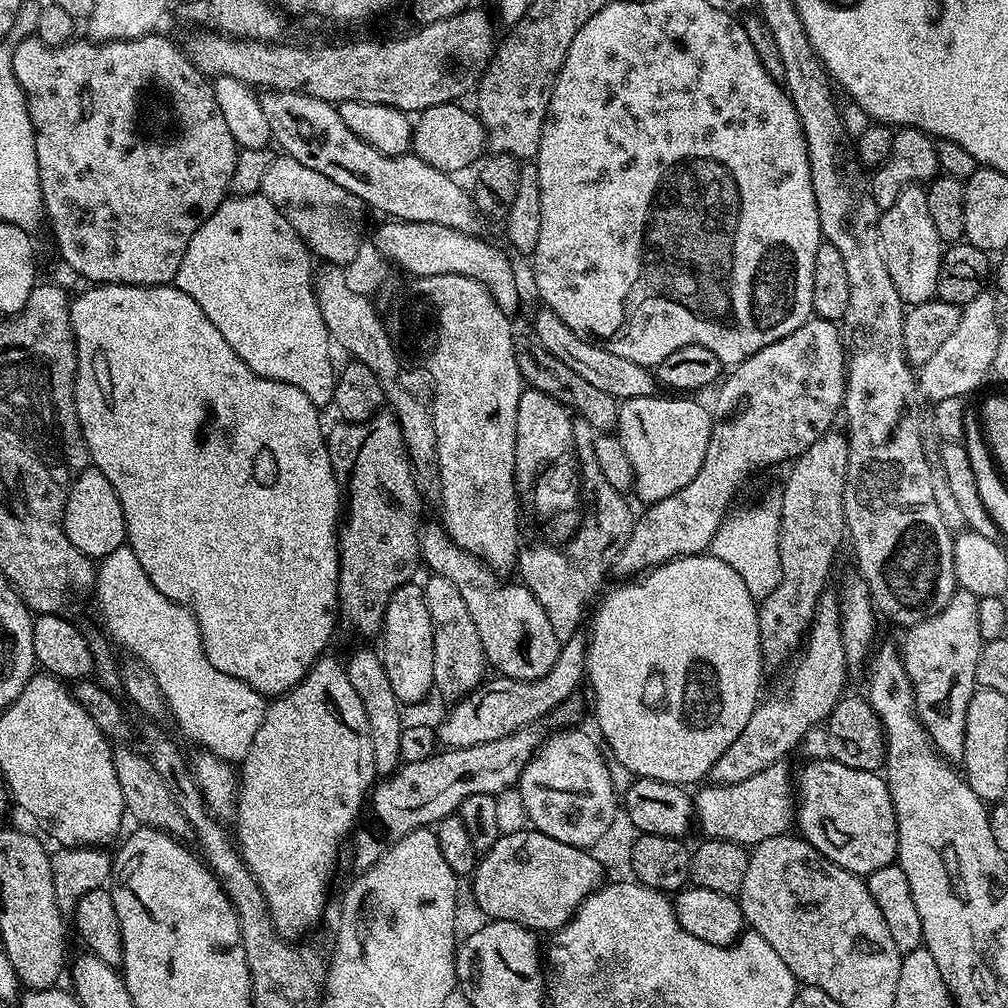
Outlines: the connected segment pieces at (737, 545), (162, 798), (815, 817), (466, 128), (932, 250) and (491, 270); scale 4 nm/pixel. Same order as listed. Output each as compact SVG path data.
M773 494L766 497L757 508L735 512L725 519L714 534L710 552L742 577L742 582L746 582L746 590L750 590L750 594L759 602L768 597L780 581L780 497Z
M116 746L112 750L114 762L114 774L118 774L118 786L122 786L122 798L124 799L124 811L129 817L137 821L137 825L146 828L157 828L175 840L188 842L193 839L192 827L182 814L178 802L174 802L174 794L166 790L166 782L162 782L162 774L154 770L147 755L143 751L135 752L132 746Z
M831 758L812 760L800 772L798 811L794 820L799 835L830 862L867 878L874 870L896 860L896 815L887 779L883 775L854 770Z
M456 102L443 103L442 106L428 107L415 119L412 129L411 151L430 166L449 174L458 174L458 171L468 167L487 147L487 128L480 118L471 109L464 109Z
M911 184L898 194L898 202L894 202L894 206L881 211L880 245L882 258L886 258L886 270L890 272L890 282L894 282L894 290L898 290L905 305L921 304L936 296L942 242L938 238L938 230L934 230L934 222L926 206L926 191L921 185Z
M389 219L377 230L374 243L381 257L385 261L393 260L404 272L409 272L409 277L423 278L425 276L441 276L442 274L458 274L466 278L474 278L488 288L488 293L494 298L496 305L509 314L515 314L520 308L520 288L516 285L516 272L508 261L506 253L495 248L494 245L481 238L479 235L460 233L450 226L439 225L438 222L404 221Z

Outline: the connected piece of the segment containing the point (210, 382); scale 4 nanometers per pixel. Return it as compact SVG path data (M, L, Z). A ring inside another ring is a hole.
M98 284L88 286L81 296L73 295L68 309L76 339L76 413L91 463L114 486L126 522L126 544L134 550L142 570L154 586L175 604L189 608L200 627L206 658L214 670L230 674L258 690L265 698L289 692L325 655L332 631L338 624L338 574L340 545L336 542L340 519L340 487L330 466L326 432L320 429L318 406L286 382L256 376L218 334L214 322L202 314L202 306L172 284Z

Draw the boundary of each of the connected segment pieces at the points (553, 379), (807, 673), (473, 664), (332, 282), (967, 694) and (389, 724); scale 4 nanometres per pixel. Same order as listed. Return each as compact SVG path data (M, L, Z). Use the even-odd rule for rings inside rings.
M520 342L516 345L516 361L520 367L520 379L525 385L562 402L565 408L575 413L579 419L590 422L592 429L604 434L611 433L615 429L620 413L620 404L617 400L610 394L596 389L595 386L590 386L590 382L574 374L570 366L558 362L558 358L554 358L554 354L547 352L541 344L535 342L529 344Z
M835 595L821 596L816 617L802 641L802 651L795 657L791 668L792 673L785 678L784 685L773 696L765 695L757 703L754 714L750 714L750 722L746 722L746 730L742 730L742 734L730 742L726 754L714 762L711 783L746 782L746 778L754 778L754 774L766 770L766 766L781 763L784 755L815 724L823 725L827 721L840 697L845 695L844 683L848 680L850 665L840 633L840 601Z
M434 574L427 578L422 587L434 633L433 689L437 694L439 692L446 703L453 704L466 697L483 681L486 669L484 647L474 625L473 615L458 588L442 576Z
M325 263L324 269L317 271L314 276L316 301L318 310L322 310L322 322L326 322L326 330L332 342L340 349L344 348L357 363L364 364L379 380L382 386L385 403L392 411L399 428L402 430L403 442L407 448L408 457L412 462L413 472L421 491L432 491L437 487L438 480L434 477L434 432L426 412L414 402L410 394L406 394L394 374L396 374L395 353L392 340L384 322L374 316L370 310L369 295L355 292L346 284L344 270L337 265Z
M957 590L944 609L911 625L904 636L902 659L912 683L916 717L928 731L937 752L949 762L964 758L966 706L977 690L976 671L982 641L978 634L978 597Z
M372 647L356 649L345 661L347 677L351 686L356 689L358 698L362 701L370 727L370 742L374 751L374 764L377 775L391 775L402 763L399 749L399 739L404 720L400 714L402 706L391 689L390 680L386 677L379 653ZM402 718L402 719L401 719Z

